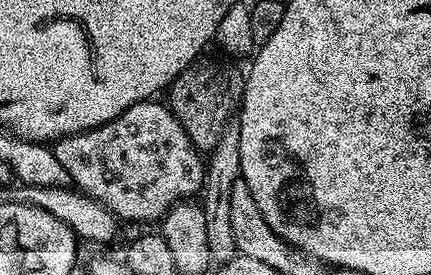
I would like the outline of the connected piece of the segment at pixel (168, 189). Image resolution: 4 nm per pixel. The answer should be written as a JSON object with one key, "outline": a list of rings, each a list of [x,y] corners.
{"outline":[[[159,101],[135,103],[125,109],[125,113],[113,117],[113,121],[68,135],[53,147],[57,161],[61,161],[65,173],[69,173],[71,183],[89,198],[109,208],[121,221],[151,223],[154,219],[162,220],[172,205],[190,200],[204,190],[204,156],[195,148],[170,106],[163,104],[162,107],[155,102]]]}

